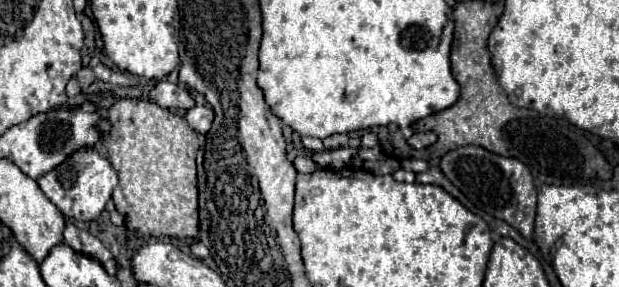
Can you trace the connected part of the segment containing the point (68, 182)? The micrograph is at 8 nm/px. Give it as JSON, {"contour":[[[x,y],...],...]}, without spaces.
{"contour":[[[89,148],[89,150],[77,150],[61,166],[41,176],[37,182],[43,194],[59,208],[59,212],[65,218],[91,222],[105,210],[105,204],[111,198],[111,192],[117,186],[119,178],[109,160],[99,152],[99,148]]]}

